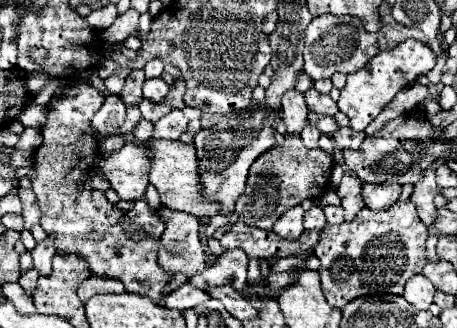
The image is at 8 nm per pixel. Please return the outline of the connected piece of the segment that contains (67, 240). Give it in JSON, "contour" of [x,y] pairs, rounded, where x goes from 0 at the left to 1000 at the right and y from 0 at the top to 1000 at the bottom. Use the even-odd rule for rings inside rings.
{"contour":[[[166,250],[162,262],[140,268],[123,311],[105,317],[105,360],[92,390],[96,433],[74,470],[74,537],[66,543],[92,646],[88,689],[96,707],[118,713],[131,774],[171,774],[197,805],[210,841],[254,848],[276,872],[276,890],[328,902],[346,921],[372,854],[372,841],[341,799],[350,738],[324,726],[315,707],[284,732],[263,677],[271,640],[258,640],[245,616],[236,616],[223,579],[171,585],[175,543],[197,518],[214,470],[214,433],[197,372],[228,305],[232,287],[223,274],[210,274],[193,250]]]}

